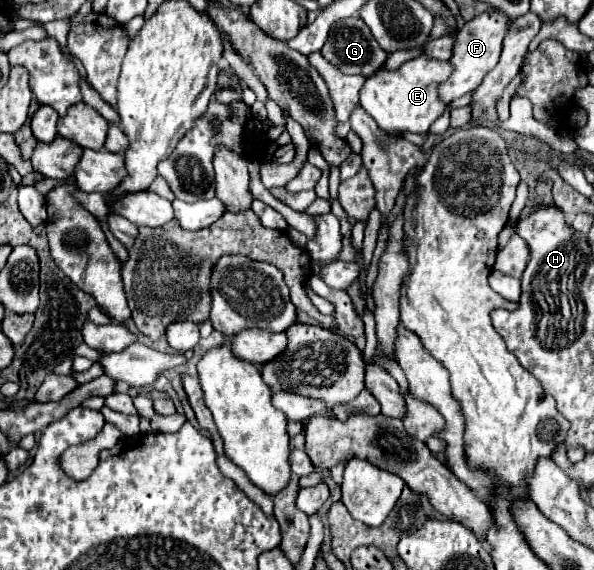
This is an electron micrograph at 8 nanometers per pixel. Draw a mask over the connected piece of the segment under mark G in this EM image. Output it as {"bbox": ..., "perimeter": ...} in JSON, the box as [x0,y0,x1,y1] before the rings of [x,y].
{"bbox":[322,17,388,77],"perimeter":[[[358,17],[338,21],[332,27],[330,37],[322,47],[322,55],[342,73],[356,73],[364,77],[374,75],[388,59],[388,55],[374,41],[370,29]]]}

